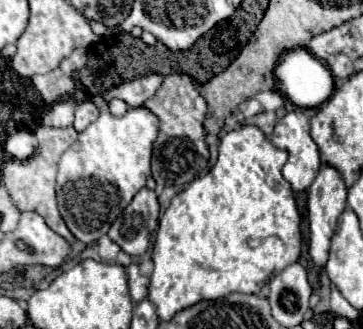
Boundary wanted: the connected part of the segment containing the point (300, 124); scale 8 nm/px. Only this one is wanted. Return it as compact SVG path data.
M301 111L287 113L277 121L271 143L289 153L289 159L283 165L283 177L289 185L295 191L309 189L321 167L319 147L309 135L309 119Z

